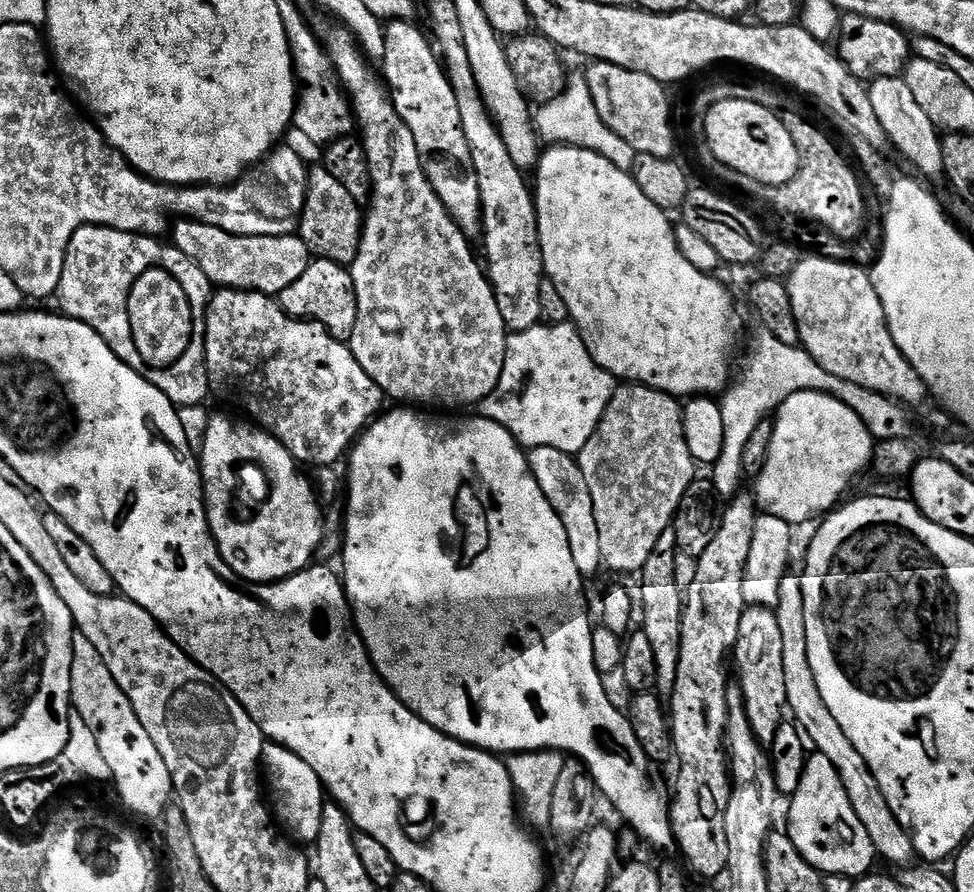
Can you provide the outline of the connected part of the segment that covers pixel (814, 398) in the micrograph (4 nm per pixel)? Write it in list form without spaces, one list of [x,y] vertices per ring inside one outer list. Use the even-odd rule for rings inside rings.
[[[826,390],[818,391],[791,394],[790,398],[782,402],[774,413],[768,456],[755,477],[757,480],[754,495],[757,505],[767,515],[782,518],[782,522],[793,526],[804,524],[807,520],[815,521],[833,511],[845,499],[844,491],[851,486],[852,479],[863,468],[867,469],[873,461],[874,439],[870,430],[863,424],[862,418]]]

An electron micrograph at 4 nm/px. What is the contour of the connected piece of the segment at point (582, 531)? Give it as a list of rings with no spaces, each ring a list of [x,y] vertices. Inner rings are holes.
[[[550,446],[533,448],[527,453],[527,457],[538,486],[542,486],[542,494],[546,494],[558,518],[562,518],[562,526],[566,526],[566,538],[570,538],[570,552],[574,554],[578,570],[585,578],[592,578],[592,575],[602,568],[602,545],[598,542],[598,521],[594,518],[590,486],[586,486],[586,478],[582,478],[579,459]]]

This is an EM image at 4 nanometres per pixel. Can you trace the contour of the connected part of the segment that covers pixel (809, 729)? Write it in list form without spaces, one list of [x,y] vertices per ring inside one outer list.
[[[789,574],[782,578],[782,587],[778,590],[778,606],[774,611],[778,618],[778,626],[782,626],[782,663],[786,665],[787,711],[791,719],[804,733],[807,743],[815,751],[826,754],[826,758],[830,758],[834,765],[834,770],[838,770],[838,776],[842,778],[842,784],[850,794],[850,804],[854,806],[858,818],[862,818],[862,824],[866,826],[866,832],[874,842],[877,857],[881,861],[889,860],[892,864],[900,864],[899,866],[911,865],[917,859],[912,833],[890,808],[890,802],[886,800],[882,786],[878,786],[878,778],[874,778],[866,758],[858,754],[854,742],[846,738],[842,726],[838,726],[838,721],[834,714],[830,714],[826,702],[822,702],[822,694],[818,690],[818,682],[815,681],[810,654],[806,648],[806,602],[799,575]]]

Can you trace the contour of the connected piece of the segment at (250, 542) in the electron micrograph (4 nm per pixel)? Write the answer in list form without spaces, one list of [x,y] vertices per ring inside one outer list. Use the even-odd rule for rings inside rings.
[[[213,415],[208,422],[204,444],[198,450],[208,525],[212,536],[216,539],[221,558],[226,562],[226,566],[230,566],[230,570],[236,577],[252,586],[275,584],[277,580],[288,580],[294,574],[303,572],[313,563],[312,555],[319,550],[320,543],[324,540],[325,509],[318,499],[313,481],[309,477],[307,480],[300,473],[301,465],[290,454],[290,450],[286,450],[286,446],[282,446],[282,442],[278,442],[278,438],[274,438],[255,423],[240,420],[231,420],[228,416]],[[239,464],[257,464],[268,475],[268,484],[272,487],[267,493],[271,504],[264,508],[263,515],[254,524],[244,524],[243,526],[238,526],[228,513],[228,501],[237,491],[236,467]]]

